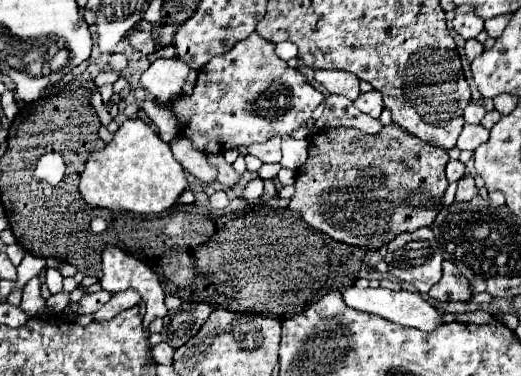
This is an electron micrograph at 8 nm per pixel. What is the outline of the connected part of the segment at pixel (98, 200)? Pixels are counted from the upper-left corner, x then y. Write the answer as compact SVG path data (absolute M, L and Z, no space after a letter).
M139 118L125 120L113 142L95 152L81 174L79 192L91 206L107 210L127 210L137 214L159 214L169 210L187 190L183 166L173 158L171 146Z

